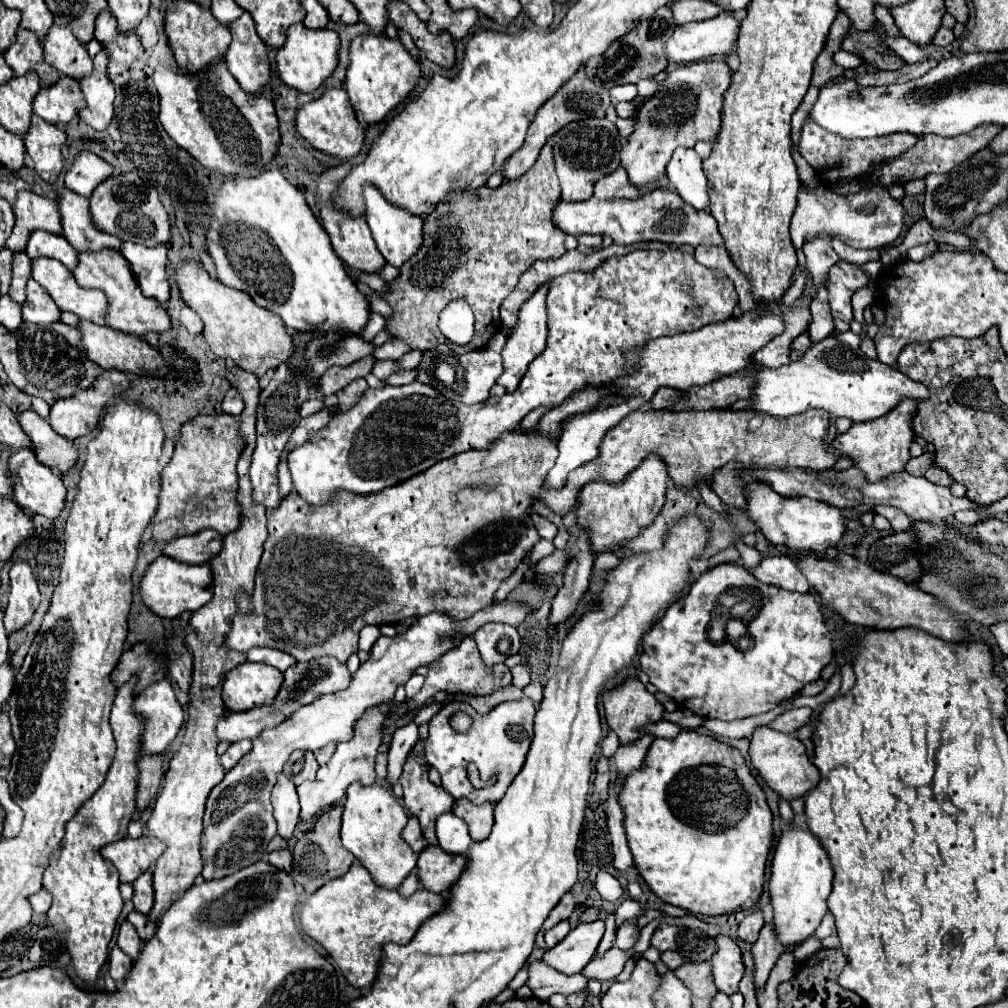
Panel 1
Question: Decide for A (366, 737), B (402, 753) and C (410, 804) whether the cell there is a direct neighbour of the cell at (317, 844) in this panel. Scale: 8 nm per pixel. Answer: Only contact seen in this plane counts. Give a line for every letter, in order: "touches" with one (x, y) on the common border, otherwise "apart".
A: touches (331, 806)
B: apart
C: apart

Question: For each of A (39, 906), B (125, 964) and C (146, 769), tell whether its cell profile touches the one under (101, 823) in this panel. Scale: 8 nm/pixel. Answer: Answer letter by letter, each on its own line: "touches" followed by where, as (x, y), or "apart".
A: touches (52, 898)
B: touches (108, 955)
C: touches (136, 788)

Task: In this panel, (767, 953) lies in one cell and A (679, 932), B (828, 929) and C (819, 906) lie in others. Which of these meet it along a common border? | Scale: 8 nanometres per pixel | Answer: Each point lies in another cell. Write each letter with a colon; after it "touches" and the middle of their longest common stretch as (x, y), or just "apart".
A: apart
B: apart
C: touches (776, 937)

